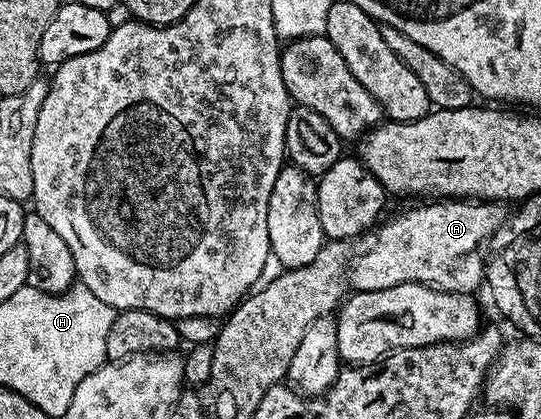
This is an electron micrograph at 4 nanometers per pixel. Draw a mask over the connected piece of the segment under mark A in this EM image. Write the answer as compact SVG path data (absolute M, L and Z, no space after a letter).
M468 198L418 204L421 204L418 208L409 208L394 220L386 219L368 237L369 248L352 257L347 284L353 292L387 290L387 286L407 282L429 284L442 292L470 294L476 293L477 287L482 287L487 263L483 245L505 223L506 205L501 202L474 202Z

